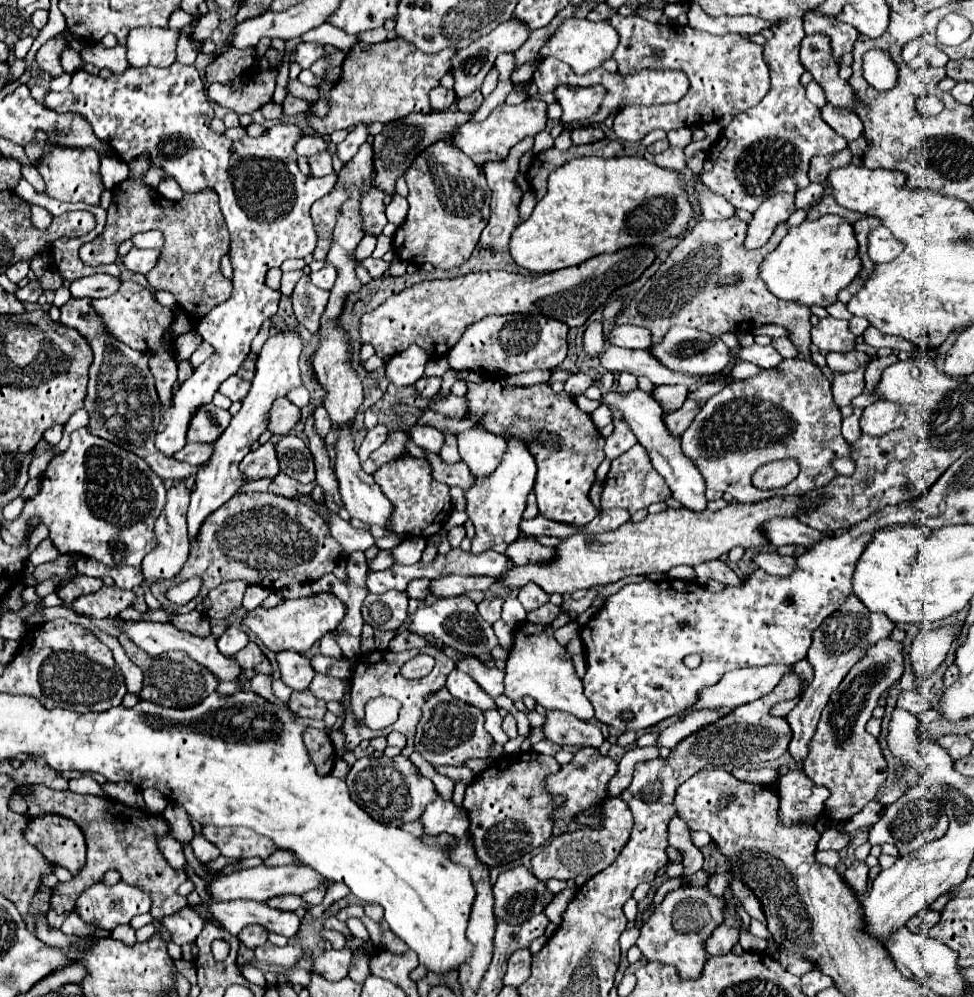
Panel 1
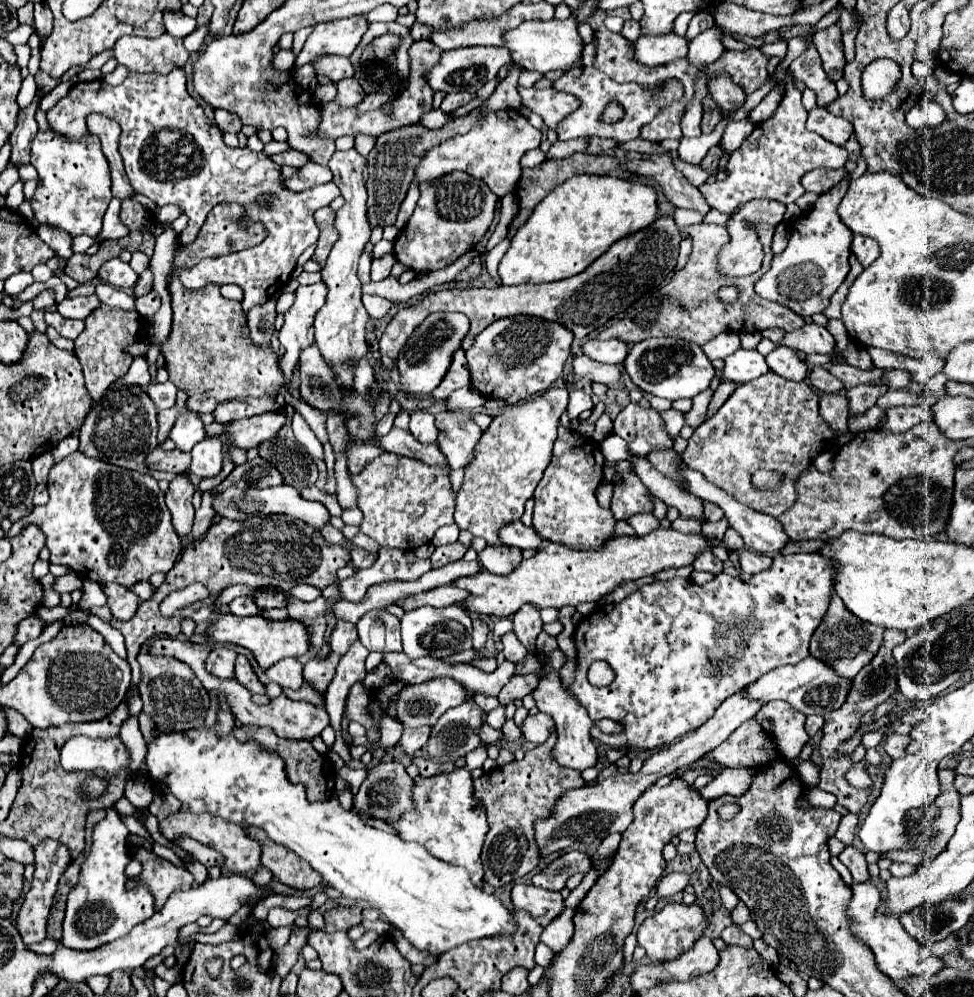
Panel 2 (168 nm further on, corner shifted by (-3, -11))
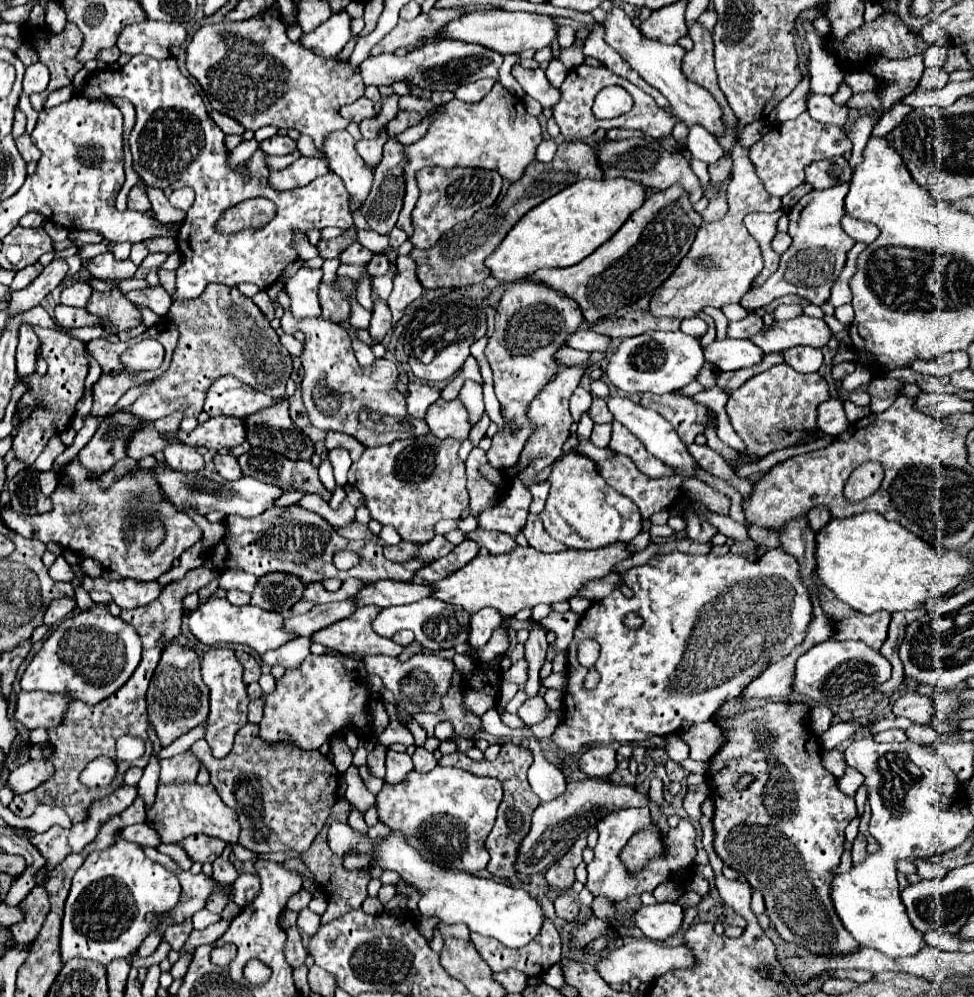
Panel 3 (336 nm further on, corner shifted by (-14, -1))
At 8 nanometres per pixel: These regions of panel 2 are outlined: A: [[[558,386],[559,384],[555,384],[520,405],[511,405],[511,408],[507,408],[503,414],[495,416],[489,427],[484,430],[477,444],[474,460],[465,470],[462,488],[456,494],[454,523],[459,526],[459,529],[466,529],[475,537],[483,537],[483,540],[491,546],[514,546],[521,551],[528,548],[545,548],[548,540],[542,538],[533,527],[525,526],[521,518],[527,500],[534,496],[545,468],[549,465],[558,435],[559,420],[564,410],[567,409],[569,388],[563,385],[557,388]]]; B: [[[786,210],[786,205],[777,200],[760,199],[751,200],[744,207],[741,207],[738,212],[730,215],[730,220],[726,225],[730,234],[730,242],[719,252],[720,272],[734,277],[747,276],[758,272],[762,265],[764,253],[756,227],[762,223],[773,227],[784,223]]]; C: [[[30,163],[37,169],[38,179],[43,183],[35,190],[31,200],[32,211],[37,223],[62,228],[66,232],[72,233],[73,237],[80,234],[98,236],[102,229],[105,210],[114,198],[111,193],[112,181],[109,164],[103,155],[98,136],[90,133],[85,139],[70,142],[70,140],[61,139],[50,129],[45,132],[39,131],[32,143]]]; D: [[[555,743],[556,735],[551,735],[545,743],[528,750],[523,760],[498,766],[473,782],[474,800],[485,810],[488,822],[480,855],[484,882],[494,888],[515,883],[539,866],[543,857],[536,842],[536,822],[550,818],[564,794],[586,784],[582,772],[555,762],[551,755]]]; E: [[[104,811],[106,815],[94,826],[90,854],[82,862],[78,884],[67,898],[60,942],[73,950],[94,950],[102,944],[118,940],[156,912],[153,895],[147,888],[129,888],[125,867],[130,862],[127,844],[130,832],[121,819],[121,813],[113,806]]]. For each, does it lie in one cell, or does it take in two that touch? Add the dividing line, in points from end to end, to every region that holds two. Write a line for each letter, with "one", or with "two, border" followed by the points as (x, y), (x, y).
A: two, border (520, 519), (507, 523), (499, 531), (499, 536), (504, 544)
B: one
C: one
D: one
E: one

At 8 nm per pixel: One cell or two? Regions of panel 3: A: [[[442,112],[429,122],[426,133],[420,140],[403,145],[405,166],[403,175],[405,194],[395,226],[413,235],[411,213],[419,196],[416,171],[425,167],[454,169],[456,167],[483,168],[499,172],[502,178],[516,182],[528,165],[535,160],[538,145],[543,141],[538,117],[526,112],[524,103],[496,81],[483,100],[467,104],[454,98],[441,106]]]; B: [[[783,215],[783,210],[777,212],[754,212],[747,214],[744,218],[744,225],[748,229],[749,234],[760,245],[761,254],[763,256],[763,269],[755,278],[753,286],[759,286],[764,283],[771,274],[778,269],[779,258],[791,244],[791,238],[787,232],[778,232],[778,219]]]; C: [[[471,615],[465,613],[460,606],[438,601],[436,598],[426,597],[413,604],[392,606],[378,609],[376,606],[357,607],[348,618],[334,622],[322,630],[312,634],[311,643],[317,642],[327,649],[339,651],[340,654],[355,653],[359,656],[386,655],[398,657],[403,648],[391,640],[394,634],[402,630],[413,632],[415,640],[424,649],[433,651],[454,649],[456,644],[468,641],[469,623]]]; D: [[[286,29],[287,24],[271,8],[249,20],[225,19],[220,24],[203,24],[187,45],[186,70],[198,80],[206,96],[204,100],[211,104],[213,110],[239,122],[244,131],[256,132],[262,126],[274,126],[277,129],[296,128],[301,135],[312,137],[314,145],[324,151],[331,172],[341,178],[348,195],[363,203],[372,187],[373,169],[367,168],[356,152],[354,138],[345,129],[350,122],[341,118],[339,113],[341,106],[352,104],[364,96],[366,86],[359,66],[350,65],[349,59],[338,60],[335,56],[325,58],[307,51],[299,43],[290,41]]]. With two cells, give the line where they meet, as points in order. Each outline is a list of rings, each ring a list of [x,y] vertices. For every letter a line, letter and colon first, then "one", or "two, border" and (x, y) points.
A: one
B: two, border (777, 231), (770, 244), (779, 255)
C: two, border (380, 609), (371, 620), (371, 627), (381, 636), (390, 639)
D: two, border (345, 129), (330, 131), (321, 142), (322, 150)

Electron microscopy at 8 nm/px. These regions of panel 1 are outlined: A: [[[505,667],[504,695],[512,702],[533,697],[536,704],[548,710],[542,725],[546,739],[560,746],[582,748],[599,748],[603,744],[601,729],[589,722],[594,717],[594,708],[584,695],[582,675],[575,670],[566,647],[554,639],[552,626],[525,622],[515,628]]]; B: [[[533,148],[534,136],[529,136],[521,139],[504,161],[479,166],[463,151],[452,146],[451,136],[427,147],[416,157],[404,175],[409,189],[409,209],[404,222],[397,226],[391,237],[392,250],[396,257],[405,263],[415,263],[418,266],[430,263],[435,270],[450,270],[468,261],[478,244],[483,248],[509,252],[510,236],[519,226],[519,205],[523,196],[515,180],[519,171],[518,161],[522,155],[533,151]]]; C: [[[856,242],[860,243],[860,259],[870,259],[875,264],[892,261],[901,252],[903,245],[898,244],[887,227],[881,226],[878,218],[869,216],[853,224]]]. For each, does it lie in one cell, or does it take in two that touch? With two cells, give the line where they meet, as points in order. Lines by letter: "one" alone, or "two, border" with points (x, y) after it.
A: two, border (548, 710), (557, 709), (570, 712), (581, 720), (588, 722)
B: two, border (483, 166), (482, 171), (490, 189), (490, 206), (488, 219), (478, 239), (479, 243)
C: two, border (880, 226), (876, 226), (867, 234), (866, 252), (868, 254)

